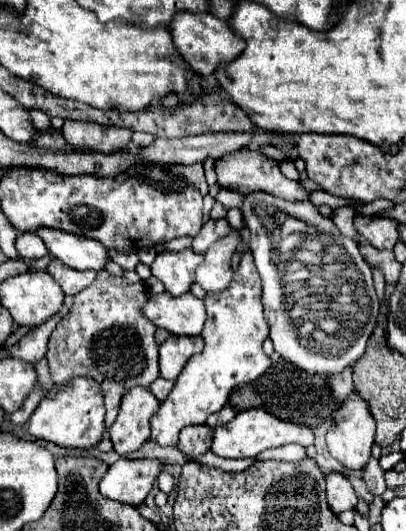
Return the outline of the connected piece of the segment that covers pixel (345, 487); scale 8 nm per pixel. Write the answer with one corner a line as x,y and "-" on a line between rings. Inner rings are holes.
334,472
326,476
326,500
334,514
340,514
344,510
354,510
358,504
358,496
350,480

